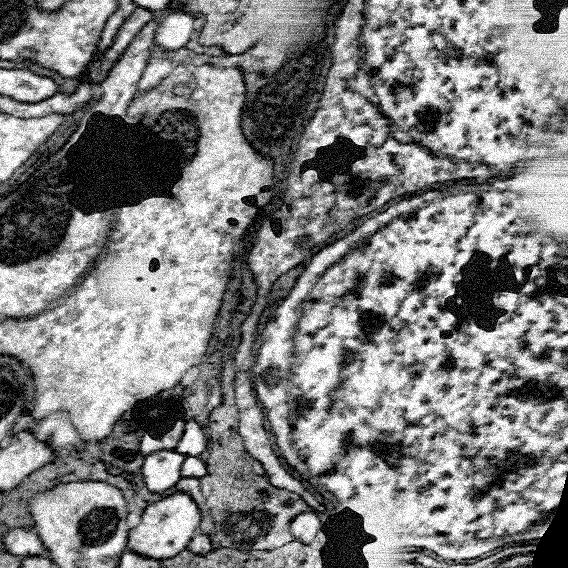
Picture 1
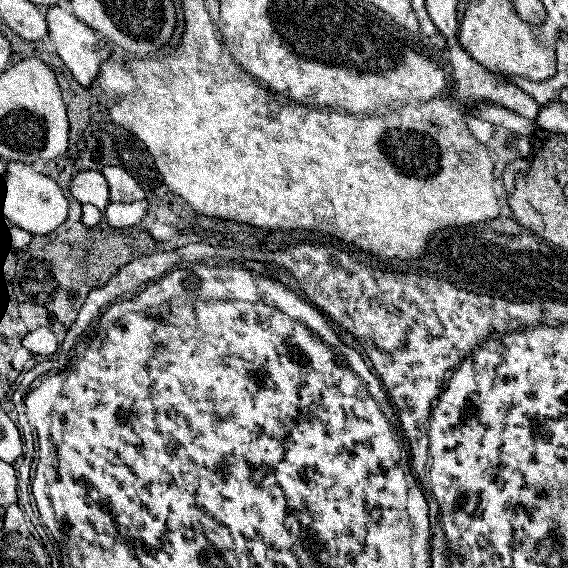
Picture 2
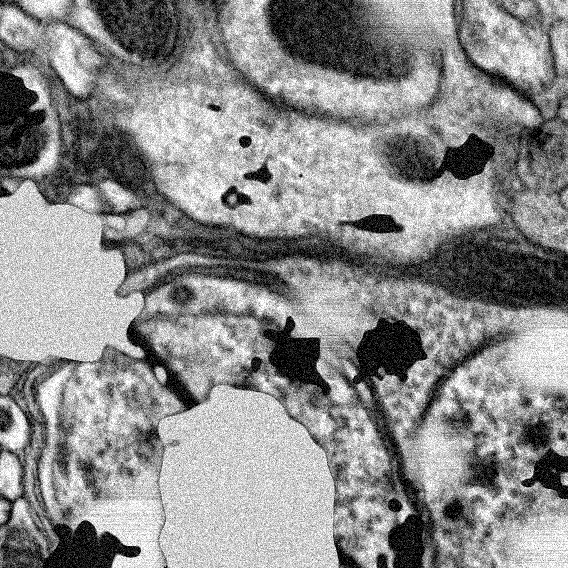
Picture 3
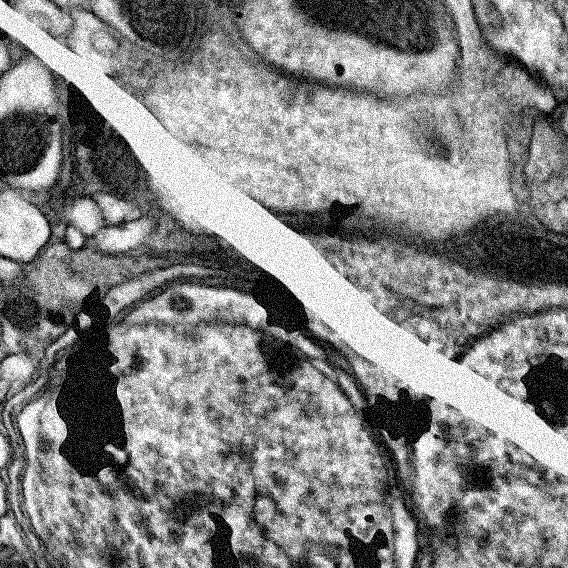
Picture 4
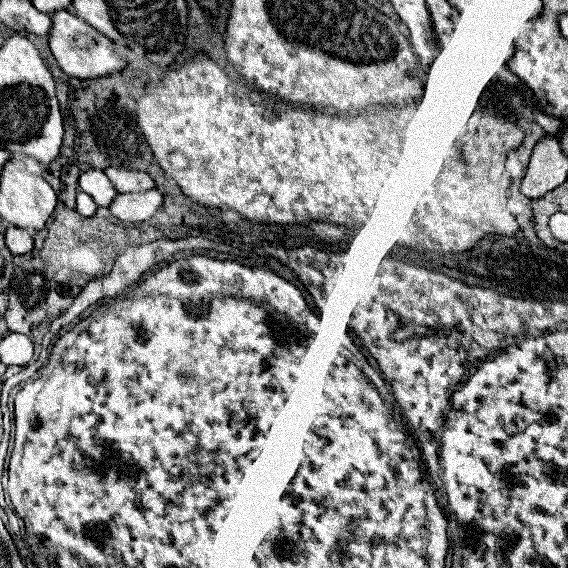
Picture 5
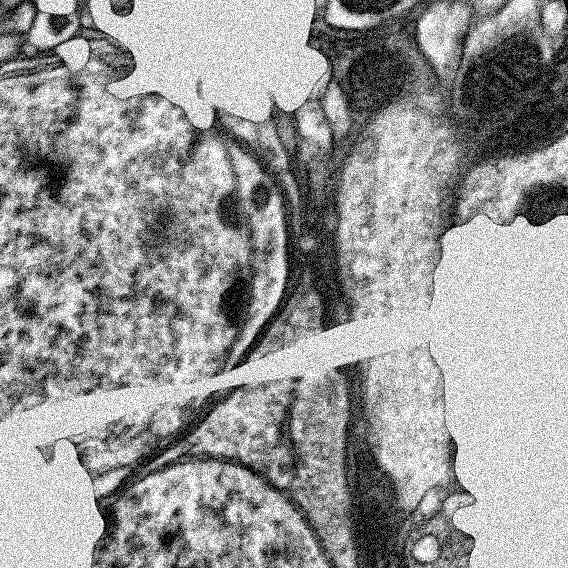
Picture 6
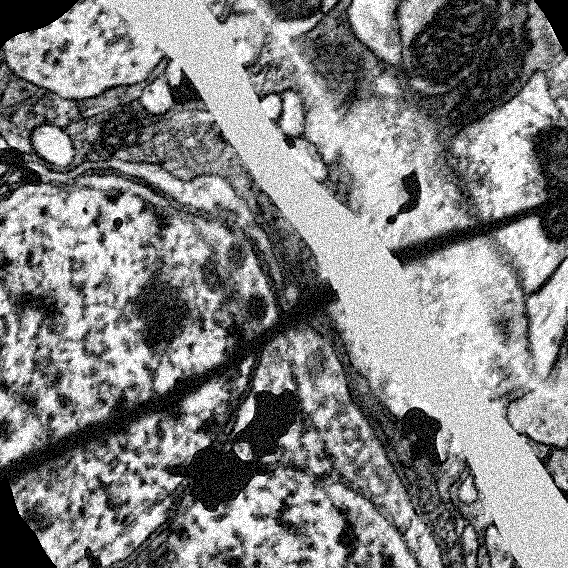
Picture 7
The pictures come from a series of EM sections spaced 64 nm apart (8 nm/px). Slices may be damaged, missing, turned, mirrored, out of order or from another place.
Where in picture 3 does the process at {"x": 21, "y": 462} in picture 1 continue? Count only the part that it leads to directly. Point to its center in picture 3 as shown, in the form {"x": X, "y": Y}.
{"x": 64, "y": 41}

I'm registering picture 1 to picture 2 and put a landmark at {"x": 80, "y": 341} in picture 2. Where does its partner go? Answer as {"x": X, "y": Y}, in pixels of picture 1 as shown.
{"x": 313, "y": 494}

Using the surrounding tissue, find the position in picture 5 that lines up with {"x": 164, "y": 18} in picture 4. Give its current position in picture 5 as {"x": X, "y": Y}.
{"x": 147, "y": 19}

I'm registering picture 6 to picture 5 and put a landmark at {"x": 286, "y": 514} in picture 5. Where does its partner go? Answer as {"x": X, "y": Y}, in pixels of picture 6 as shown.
{"x": 63, "y": 310}

